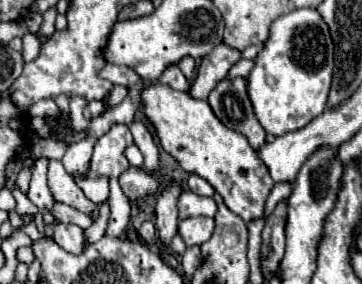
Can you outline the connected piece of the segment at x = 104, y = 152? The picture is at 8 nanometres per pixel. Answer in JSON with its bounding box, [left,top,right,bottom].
[89,125,131,177]

